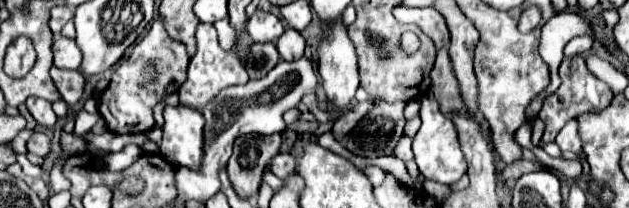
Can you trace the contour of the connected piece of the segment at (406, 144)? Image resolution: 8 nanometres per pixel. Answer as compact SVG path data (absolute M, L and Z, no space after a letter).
M402 136L400 142L398 142L398 146L396 146L396 150L394 150L394 154L396 154L396 158L400 158L400 160L410 160L410 158L414 158L414 154L412 154L412 138L410 138L410 136Z

